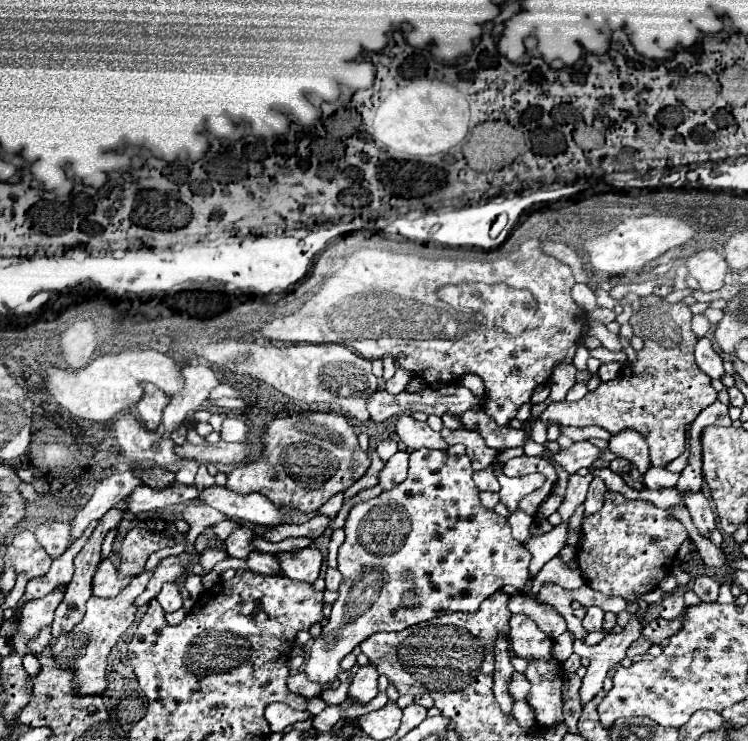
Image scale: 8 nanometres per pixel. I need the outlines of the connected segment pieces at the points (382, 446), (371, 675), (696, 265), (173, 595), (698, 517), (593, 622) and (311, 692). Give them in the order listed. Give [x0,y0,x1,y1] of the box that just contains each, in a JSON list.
[[377,439,397,463],[349,665,379,705],[685,249,729,291],[157,583,183,613],[685,493,717,537],[583,607,605,633],[287,671,321,697]]

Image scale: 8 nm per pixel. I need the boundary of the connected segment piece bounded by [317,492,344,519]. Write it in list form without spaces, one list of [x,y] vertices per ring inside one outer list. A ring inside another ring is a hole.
[[[344,492],[336,494],[330,498],[317,513],[327,515],[330,519],[337,517],[342,505],[343,505]]]

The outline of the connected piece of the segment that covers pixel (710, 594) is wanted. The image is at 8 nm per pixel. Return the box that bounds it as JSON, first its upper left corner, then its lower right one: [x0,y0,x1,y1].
[693,576,720,602]

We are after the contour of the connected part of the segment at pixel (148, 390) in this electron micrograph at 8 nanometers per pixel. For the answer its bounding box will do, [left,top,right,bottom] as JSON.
[137,383,169,431]

